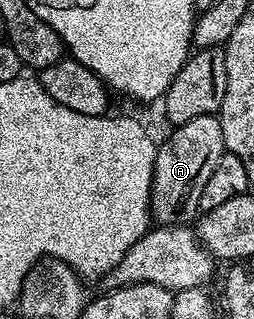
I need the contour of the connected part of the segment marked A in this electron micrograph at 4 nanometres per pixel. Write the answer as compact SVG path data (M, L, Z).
M216 115L197 116L197 120L175 126L172 131L155 151L151 181L151 217L161 226L186 225L196 217L209 175L225 152L221 124Z

